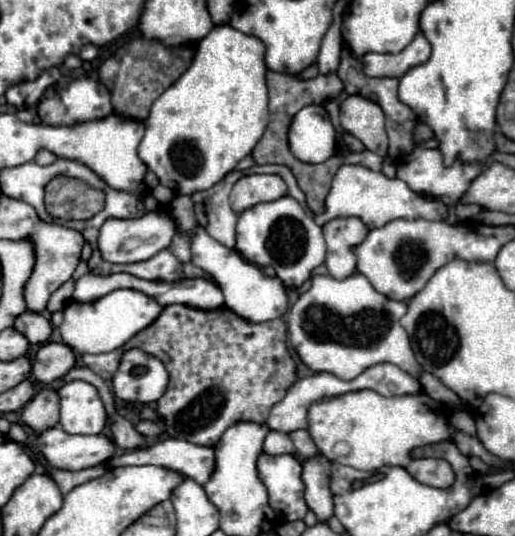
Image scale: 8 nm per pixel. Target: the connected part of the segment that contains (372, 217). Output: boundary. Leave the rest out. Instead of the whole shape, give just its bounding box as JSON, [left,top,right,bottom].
[313,164,447,228]

